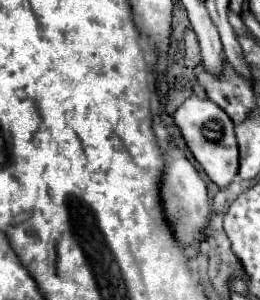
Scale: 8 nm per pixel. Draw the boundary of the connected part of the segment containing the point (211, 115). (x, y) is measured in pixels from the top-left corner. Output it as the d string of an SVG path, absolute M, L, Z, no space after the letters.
M192 95L182 103L182 107L176 109L174 123L178 125L190 153L206 171L210 181L216 183L218 187L226 187L236 177L236 171L238 171L238 145L234 135L234 123L230 121L230 117L210 99L204 101Z

